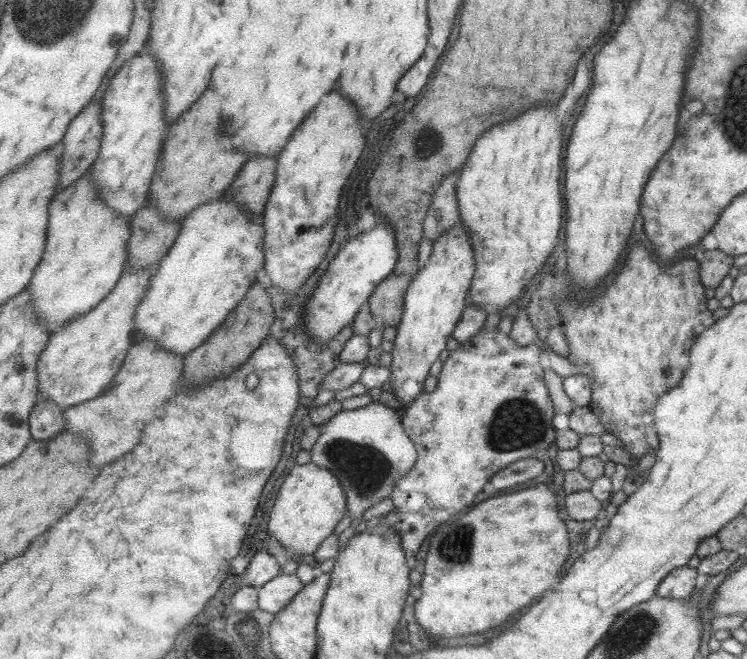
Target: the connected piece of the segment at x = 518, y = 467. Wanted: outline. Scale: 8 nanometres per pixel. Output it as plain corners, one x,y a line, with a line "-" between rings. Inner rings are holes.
528,456
527,458
510,462
503,470
495,472
495,474
491,476
489,484
491,484
491,488
495,488
495,490
511,488
511,486
517,486
517,484
523,484
523,482
533,480
542,470
543,462
534,456

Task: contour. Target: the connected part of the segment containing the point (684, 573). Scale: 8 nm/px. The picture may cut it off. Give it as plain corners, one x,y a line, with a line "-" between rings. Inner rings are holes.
687,565
675,567
659,581
654,595
673,600
689,598
690,594
695,592
695,576
697,576
696,568

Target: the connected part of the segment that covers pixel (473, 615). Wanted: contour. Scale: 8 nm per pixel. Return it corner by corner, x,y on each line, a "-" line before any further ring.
537,483
515,494
495,496
489,502
483,500
459,520
439,528
429,542
429,558
420,582
421,598
415,603
418,623
443,638
477,634
503,624
515,610
539,598
555,582
569,554
567,530
557,516
557,509
551,486

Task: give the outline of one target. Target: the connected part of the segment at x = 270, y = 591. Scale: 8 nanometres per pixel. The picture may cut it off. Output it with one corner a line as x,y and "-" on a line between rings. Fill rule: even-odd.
297,572
276,576
259,590
260,609
273,614
281,613
305,585

